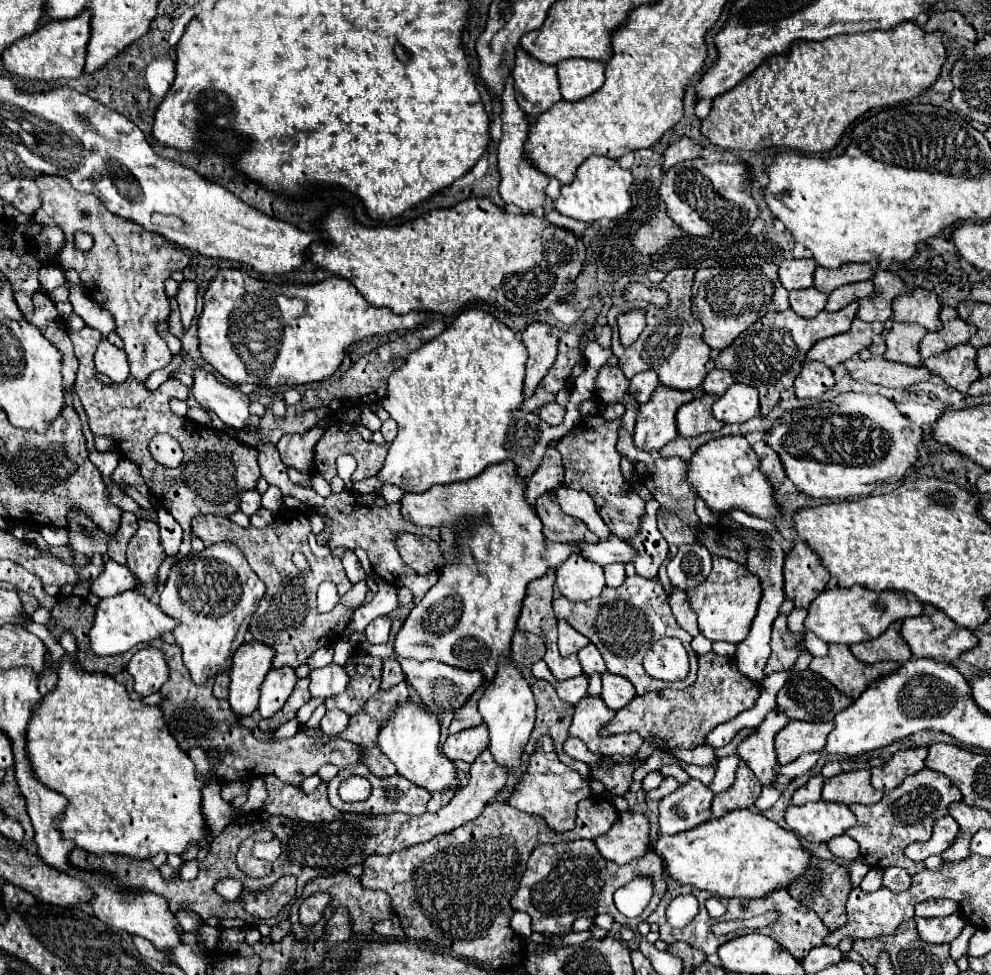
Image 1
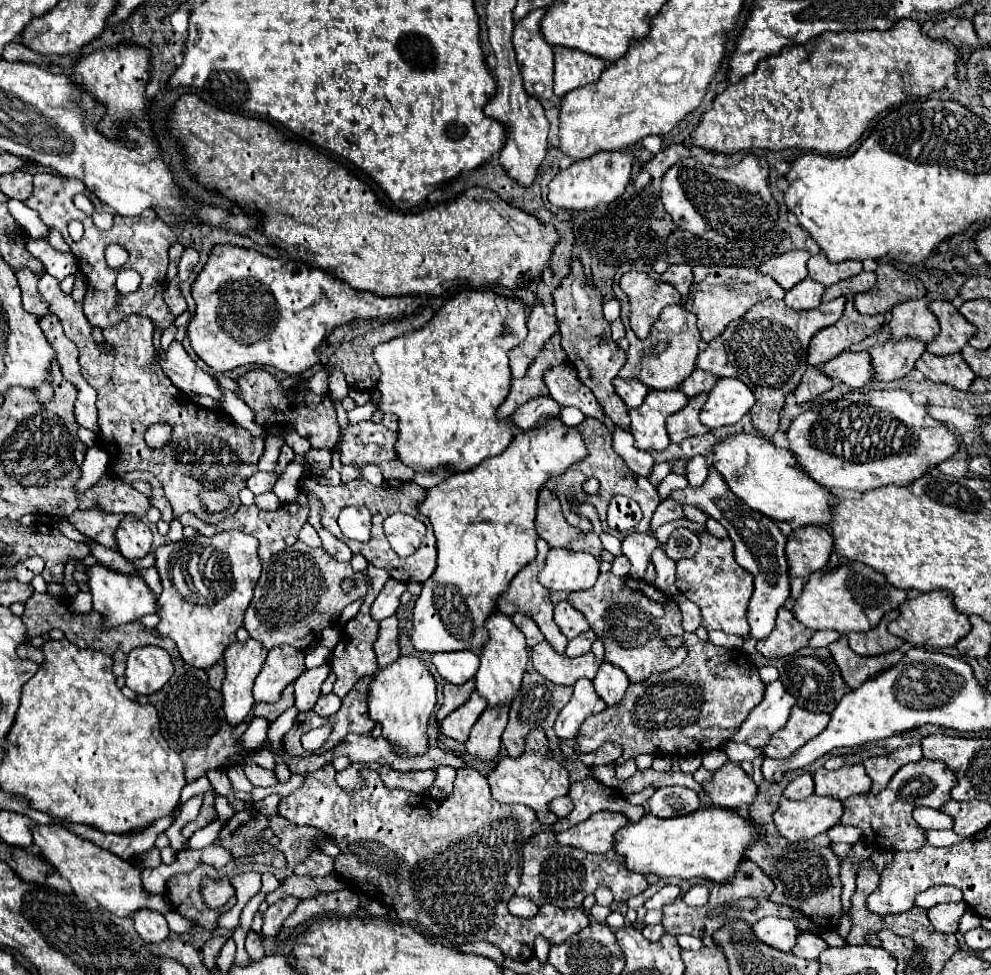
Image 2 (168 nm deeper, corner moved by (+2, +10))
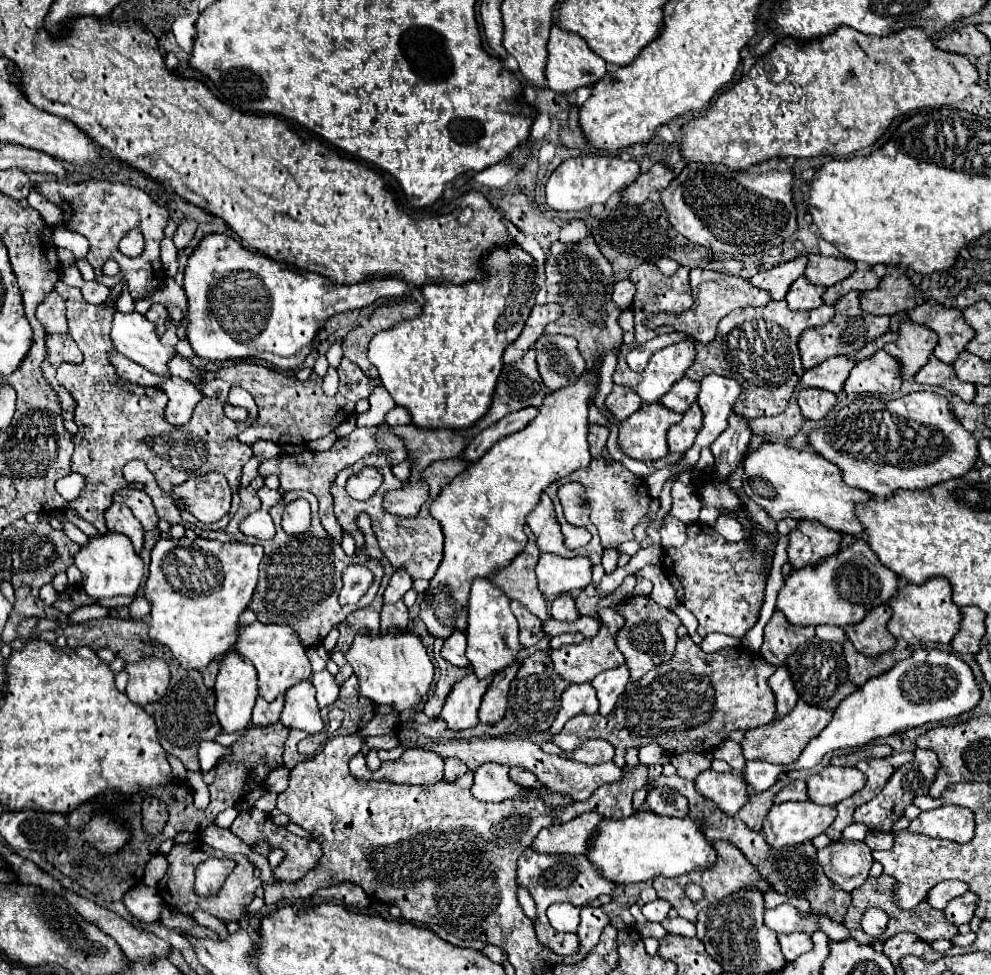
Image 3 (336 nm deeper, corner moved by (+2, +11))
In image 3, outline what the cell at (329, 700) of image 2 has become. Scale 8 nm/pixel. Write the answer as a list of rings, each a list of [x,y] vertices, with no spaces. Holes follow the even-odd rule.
[[[323,670],[323,672],[313,674],[311,682],[317,688],[317,704],[319,704],[319,708],[333,706],[337,696],[339,696],[339,686],[337,686],[335,678],[327,670]]]

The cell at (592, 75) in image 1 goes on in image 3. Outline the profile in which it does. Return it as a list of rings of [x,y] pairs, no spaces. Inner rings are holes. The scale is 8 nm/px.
[[[557,26],[551,28],[551,38],[549,38],[549,44],[547,44],[547,52],[549,52],[549,58],[547,58],[547,86],[557,92],[557,94],[563,94],[563,92],[573,92],[581,86],[589,86],[589,84],[595,84],[599,82],[605,72],[607,72],[607,64],[605,60],[601,60],[587,44],[585,40],[579,36],[579,34],[573,34],[573,32],[563,32],[559,30]]]

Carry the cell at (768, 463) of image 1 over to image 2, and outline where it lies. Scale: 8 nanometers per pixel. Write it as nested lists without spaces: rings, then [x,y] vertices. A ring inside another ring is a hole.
[[[773,299],[759,301],[743,317],[739,317],[737,321],[731,321],[725,327],[725,331],[721,335],[717,335],[699,353],[697,369],[709,371],[709,373],[719,375],[719,377],[737,377],[739,381],[743,381],[753,391],[753,395],[757,397],[757,403],[749,411],[751,421],[755,425],[755,429],[759,429],[763,433],[765,439],[771,439],[773,433],[779,429],[779,419],[781,419],[779,413],[785,405],[787,393],[795,391],[799,379],[803,377],[803,373],[807,369],[807,347],[809,347],[811,337],[817,331],[821,331],[823,327],[829,327],[829,325],[837,323],[843,315],[843,307],[845,307],[845,299],[835,299],[835,301],[829,301],[829,303],[821,303],[817,309],[811,309],[811,311],[795,311],[795,309],[789,309],[783,301],[773,301]]]

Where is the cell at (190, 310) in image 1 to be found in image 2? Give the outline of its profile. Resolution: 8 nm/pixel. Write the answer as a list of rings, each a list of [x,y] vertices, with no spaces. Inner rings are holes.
[[[185,247],[183,255],[181,255],[181,259],[179,259],[179,279],[181,279],[181,281],[185,281],[185,279],[191,275],[193,267],[197,265],[197,255],[199,255],[199,253],[197,253],[193,247]]]

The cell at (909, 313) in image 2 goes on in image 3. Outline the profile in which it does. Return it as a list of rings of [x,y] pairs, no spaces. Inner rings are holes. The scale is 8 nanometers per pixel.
[[[903,316],[899,322],[899,340],[891,342],[889,346],[883,346],[883,350],[899,358],[903,378],[911,378],[921,366],[925,366],[935,346],[937,334],[931,328],[911,322],[907,316]]]

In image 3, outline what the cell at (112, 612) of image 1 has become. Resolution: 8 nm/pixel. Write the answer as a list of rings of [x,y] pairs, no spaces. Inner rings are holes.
[[[99,534],[75,554],[75,566],[81,570],[85,592],[99,600],[107,596],[135,596],[143,578],[143,562],[133,550],[129,538],[121,534]]]

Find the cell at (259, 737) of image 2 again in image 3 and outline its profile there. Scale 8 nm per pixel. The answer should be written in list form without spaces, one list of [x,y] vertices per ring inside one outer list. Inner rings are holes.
[[[201,742],[199,744],[199,762],[201,762],[201,772],[209,772],[215,764],[217,758],[229,754],[231,748],[229,746],[221,746],[217,742]]]

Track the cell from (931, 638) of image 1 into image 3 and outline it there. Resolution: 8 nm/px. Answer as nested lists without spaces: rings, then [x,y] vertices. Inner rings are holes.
[[[931,578],[925,586],[903,584],[897,598],[889,602],[893,608],[893,618],[887,628],[895,638],[905,640],[909,646],[925,646],[945,642],[949,644],[957,630],[961,628],[961,608],[951,598],[951,586],[945,578]]]

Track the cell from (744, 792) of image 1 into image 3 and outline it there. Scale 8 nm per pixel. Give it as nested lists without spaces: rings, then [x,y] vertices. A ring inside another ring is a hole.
[[[705,770],[695,778],[697,790],[721,806],[723,812],[735,816],[739,808],[749,802],[747,782],[741,774],[721,774],[715,770]]]

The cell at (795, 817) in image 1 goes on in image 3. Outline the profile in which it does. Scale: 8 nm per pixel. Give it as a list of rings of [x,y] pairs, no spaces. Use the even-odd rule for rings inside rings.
[[[811,800],[775,804],[763,820],[765,840],[773,848],[813,840],[833,824],[835,816],[835,806],[819,806]]]

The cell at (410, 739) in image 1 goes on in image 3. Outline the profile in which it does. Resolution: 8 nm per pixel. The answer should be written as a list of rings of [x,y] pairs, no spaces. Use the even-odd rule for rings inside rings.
[[[361,630],[347,652],[347,660],[359,678],[361,696],[369,698],[377,706],[391,706],[397,714],[417,708],[423,696],[427,696],[435,674],[425,646],[415,634],[407,630],[403,634],[383,634],[375,638]]]

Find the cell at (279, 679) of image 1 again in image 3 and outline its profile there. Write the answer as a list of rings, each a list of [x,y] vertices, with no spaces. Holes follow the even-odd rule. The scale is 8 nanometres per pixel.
[[[253,622],[243,630],[239,628],[237,652],[241,652],[255,664],[259,674],[259,696],[263,696],[267,702],[273,702],[279,694],[285,694],[293,684],[311,676],[311,664],[297,634],[293,634],[293,630],[281,624]]]

